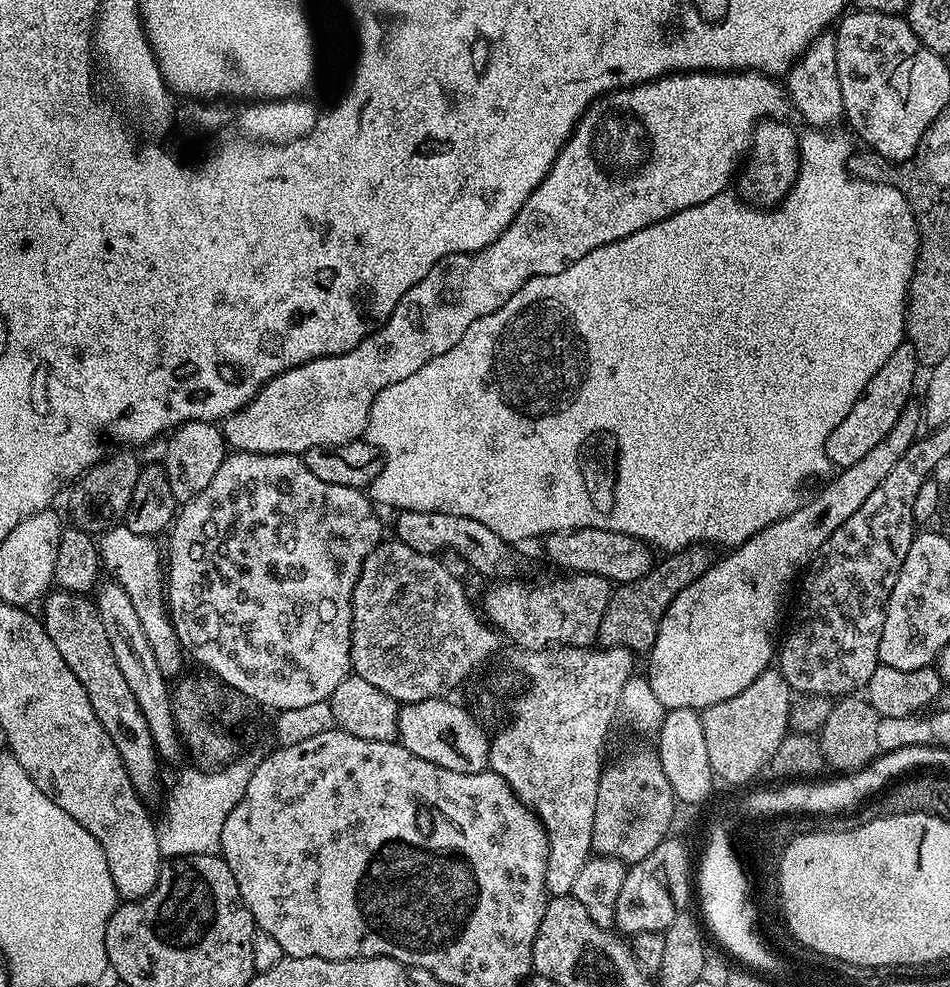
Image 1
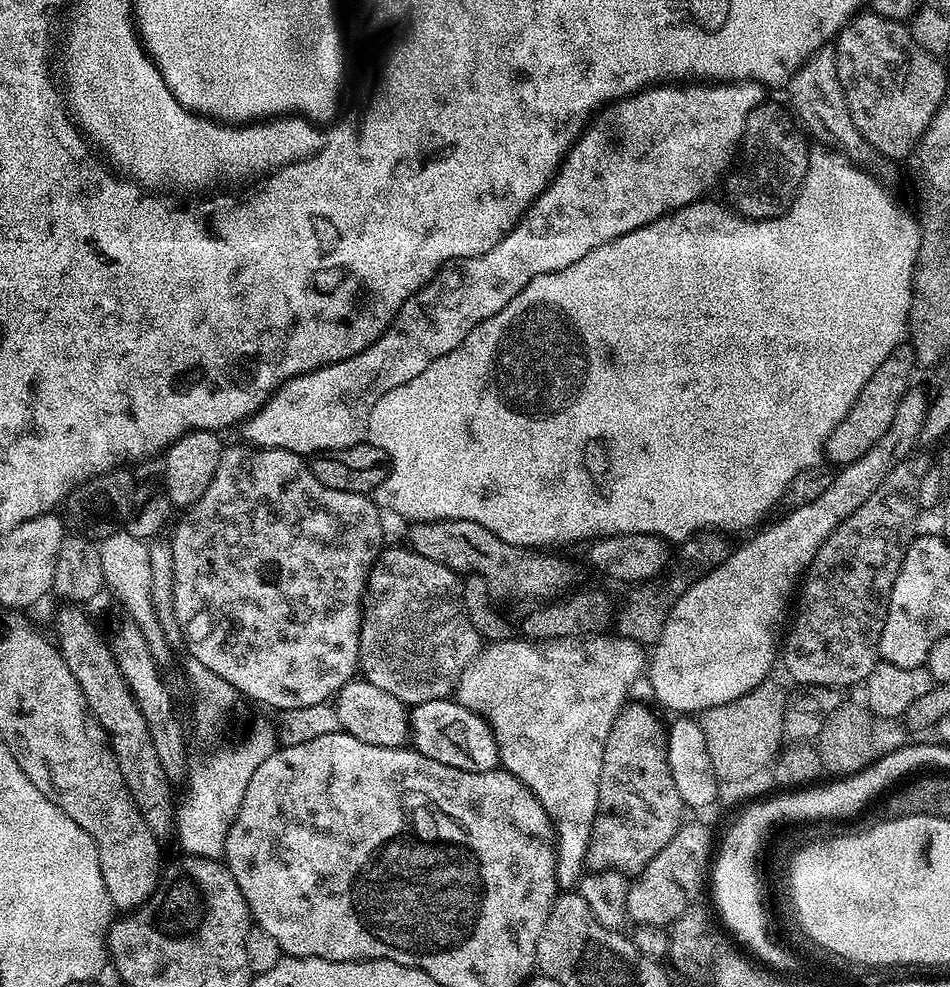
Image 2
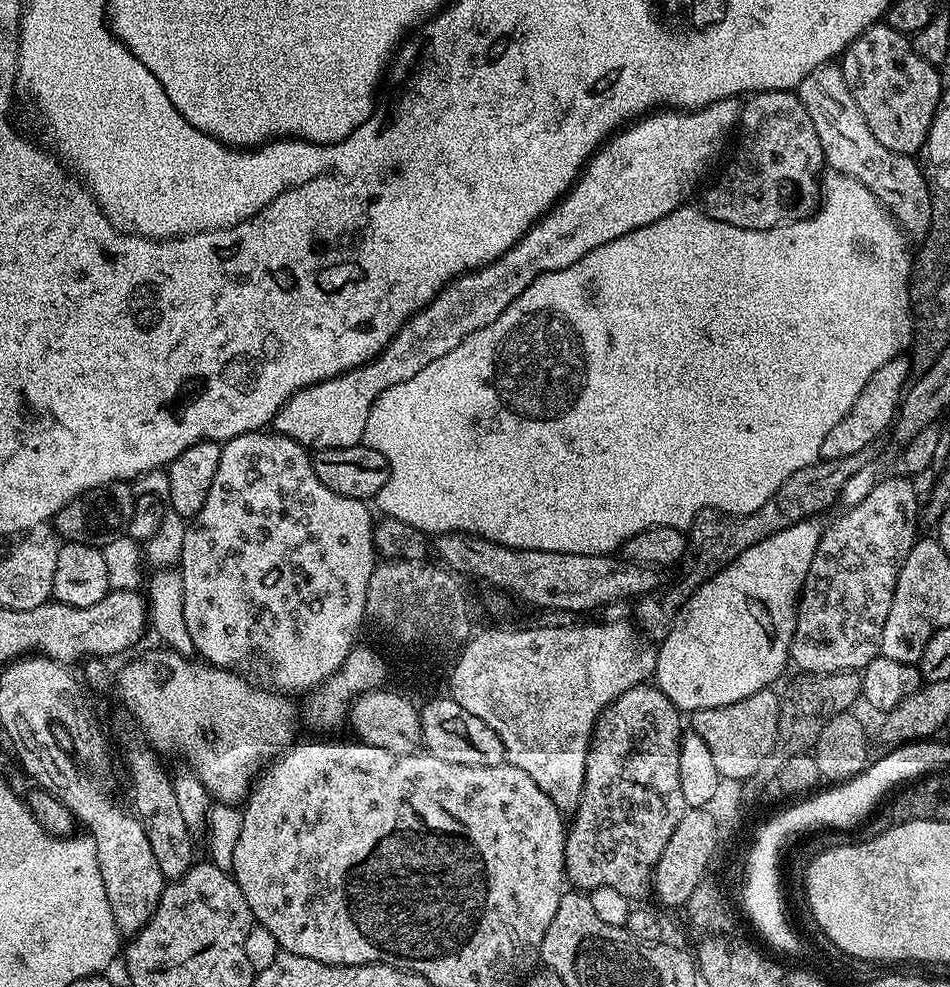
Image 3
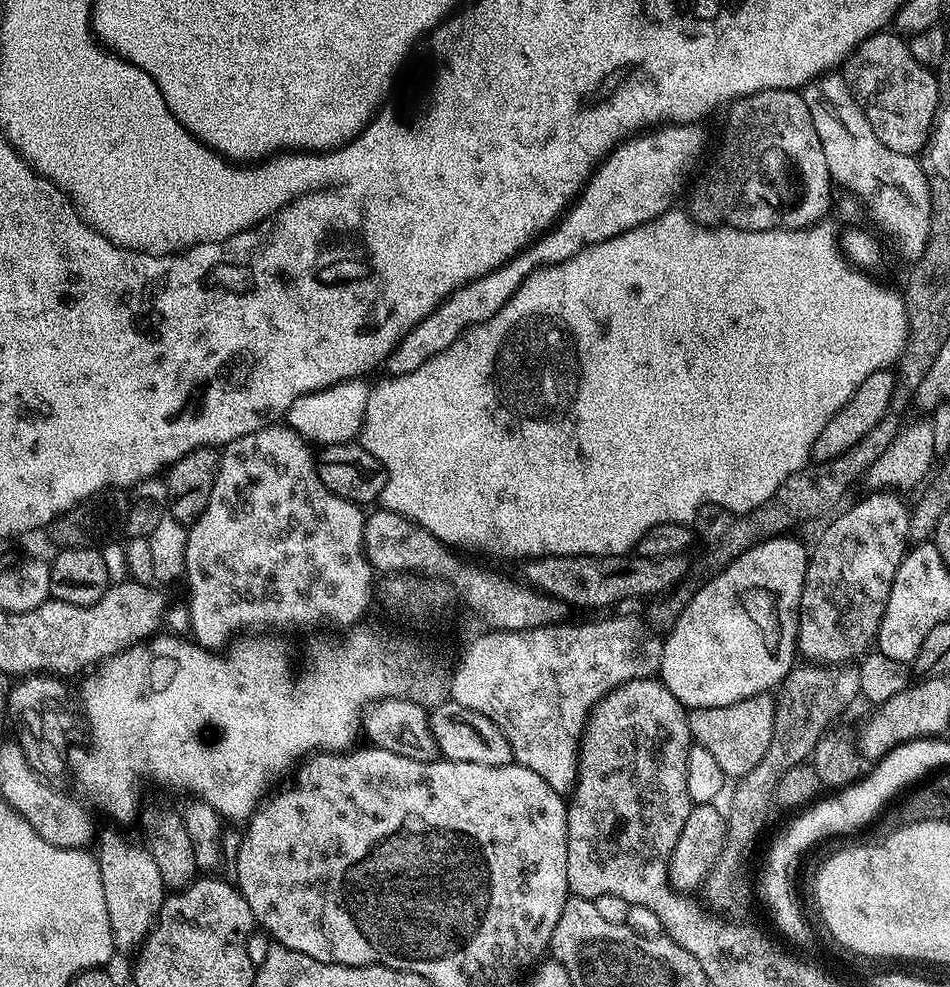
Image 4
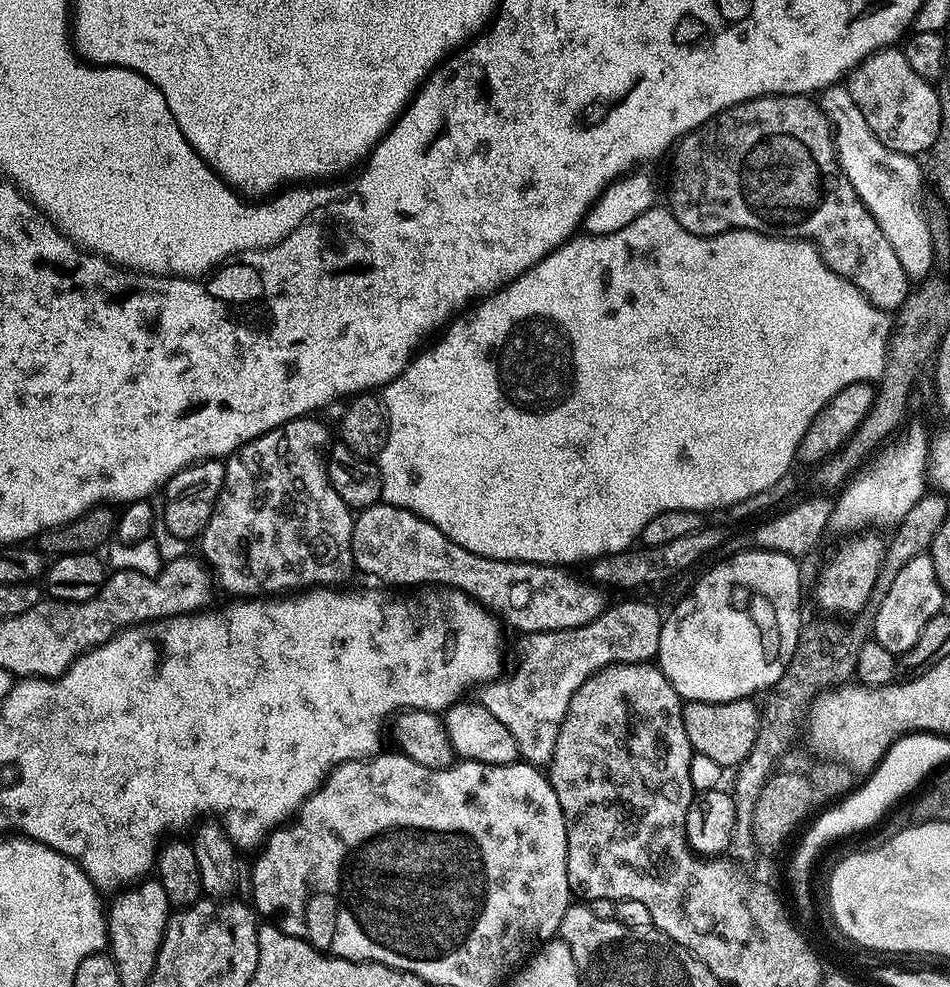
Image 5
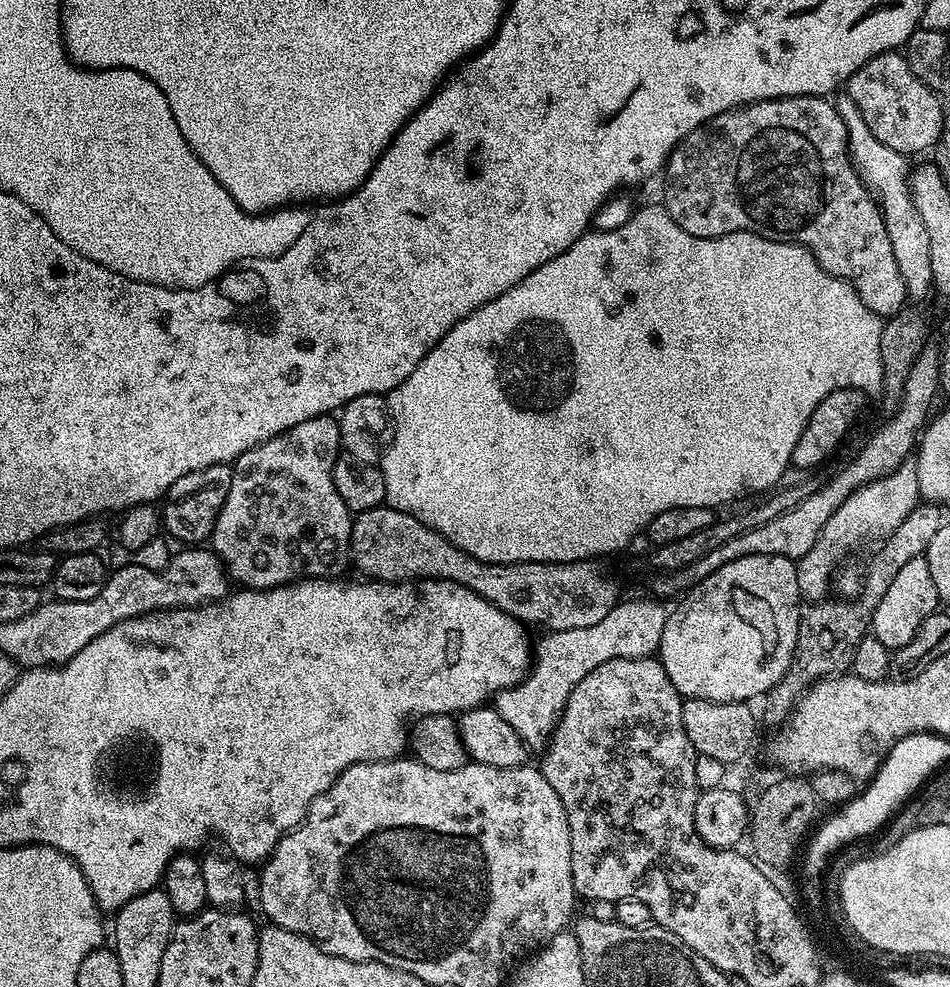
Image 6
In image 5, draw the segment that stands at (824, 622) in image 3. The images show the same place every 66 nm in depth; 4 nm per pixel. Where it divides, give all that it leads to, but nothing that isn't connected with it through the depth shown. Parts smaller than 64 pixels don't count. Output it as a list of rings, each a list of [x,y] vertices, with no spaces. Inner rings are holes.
[[[864,530],[841,540],[844,541],[829,554],[828,561],[816,576],[816,604],[824,612],[855,617],[867,609],[872,598],[884,562],[886,540],[885,537],[875,536],[872,530]]]

